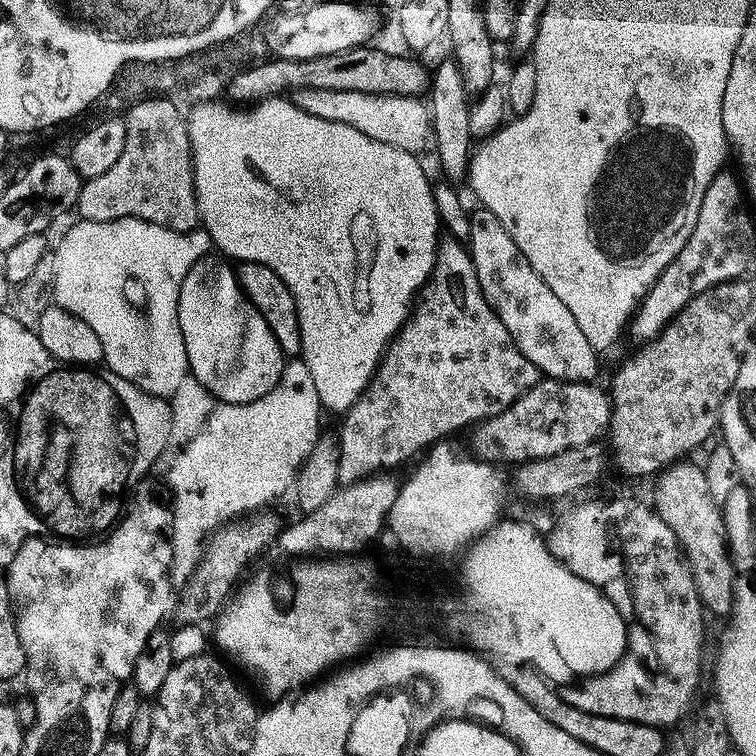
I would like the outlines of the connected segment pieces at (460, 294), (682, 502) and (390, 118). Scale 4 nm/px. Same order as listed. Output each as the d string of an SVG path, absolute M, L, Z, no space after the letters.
M441 239L440 249L436 255L436 265L426 286L420 292L407 324L400 331L399 336L389 344L388 350L384 354L384 361L380 364L380 369L375 376L372 377L370 386L364 391L362 398L358 402L354 402L354 406L343 417L344 425L338 429L341 485L358 484L363 480L370 480L374 476L391 473L393 471L391 468L402 467L407 460L414 459L419 452L427 453L433 446L452 438L448 436L454 435L455 432L460 432L463 428L471 429L473 426L479 426L485 420L493 420L498 414L502 414L510 406L514 406L514 402L522 399L531 388L538 386L541 379L542 374L538 370L538 366L534 366L534 362L530 362L530 358L526 358L526 354L522 354L522 350L518 350L510 330L506 330L506 326L502 326L502 318L498 318L498 314L490 306L490 302L486 302L486 298L482 294L482 286L478 282L478 270L474 270L471 251L456 239Z
M681 462L664 469L658 477L654 511L674 530L688 565L692 567L692 577L700 595L700 601L709 613L731 617L736 604L738 573L728 546L728 531L724 521L724 509L710 492L705 469L693 462Z
M298 90L291 93L292 103L314 118L338 122L398 150L421 154L433 147L434 133L430 108L423 99L415 96L375 96L374 94L346 94L346 90Z

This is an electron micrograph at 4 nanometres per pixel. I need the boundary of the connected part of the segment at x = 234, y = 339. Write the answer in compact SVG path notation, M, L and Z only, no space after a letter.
M205 258L198 261L194 270L186 274L186 282L182 282L178 314L182 326L182 338L186 338L190 376L191 379L197 380L206 391L227 404L258 402L266 398L270 390L280 385L286 357L280 348L278 338L274 338L270 326L266 326L266 318L258 314L258 310L240 289L237 269L223 259L212 259Z

